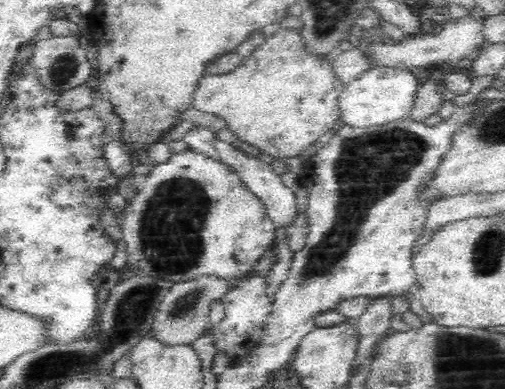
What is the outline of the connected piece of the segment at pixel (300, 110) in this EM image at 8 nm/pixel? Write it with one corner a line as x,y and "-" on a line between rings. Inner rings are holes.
281,27
272,36
266,39
266,41
259,47
251,56
243,58
240,65
233,70
233,72
222,75
205,75
199,82
198,87
194,90
194,100
192,106
199,112
209,112
220,116
225,120
225,127
229,128
235,135
237,140
249,143
251,146
255,146
257,150
260,150
263,154
269,154
271,160
278,158
290,158
301,154
305,148
309,148
316,140
319,140
321,136
333,128
333,124
340,118
341,109
339,108
340,96
344,91
344,84
335,77
333,69
329,63
321,62
321,59
315,57
315,55
303,55
301,54
301,39
298,38
298,29

